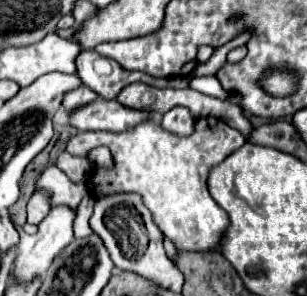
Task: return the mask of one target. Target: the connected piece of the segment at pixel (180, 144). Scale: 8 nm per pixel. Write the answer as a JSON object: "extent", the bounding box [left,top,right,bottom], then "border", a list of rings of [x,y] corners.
{"extent":[66,116,246,252],"border":[[[150,116],[146,118],[146,122],[140,122],[138,126],[114,134],[114,132],[80,132],[76,136],[72,136],[66,144],[68,154],[72,156],[82,156],[88,158],[92,148],[100,148],[106,146],[112,154],[112,168],[92,168],[90,178],[86,182],[90,194],[94,198],[102,198],[102,196],[110,196],[110,194],[140,194],[144,206],[152,212],[154,224],[158,224],[158,228],[162,230],[164,236],[168,236],[174,246],[178,250],[196,250],[196,252],[206,252],[210,248],[216,248],[222,240],[224,230],[228,228],[228,214],[214,202],[214,198],[208,192],[208,170],[216,164],[220,164],[226,156],[230,156],[234,150],[238,150],[246,140],[242,138],[242,134],[238,134],[238,130],[230,128],[224,120],[218,118],[198,118],[194,124],[194,132],[190,136],[176,136],[168,130],[162,128],[160,118],[158,116]]]}

